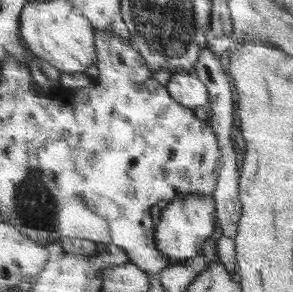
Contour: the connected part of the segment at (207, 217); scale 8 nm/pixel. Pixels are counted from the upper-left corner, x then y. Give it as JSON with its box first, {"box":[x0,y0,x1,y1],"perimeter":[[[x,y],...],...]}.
{"box":[157,194,218,265],"perimeter":[[[190,194],[181,196],[162,211],[157,225],[159,249],[166,253],[171,263],[178,265],[192,257],[202,256],[205,244],[213,237],[218,227],[217,199],[215,194]]]}

